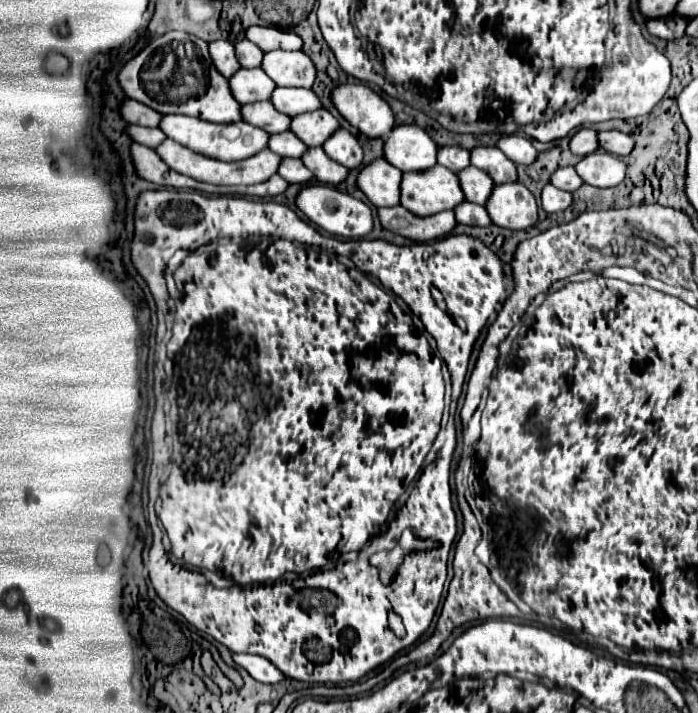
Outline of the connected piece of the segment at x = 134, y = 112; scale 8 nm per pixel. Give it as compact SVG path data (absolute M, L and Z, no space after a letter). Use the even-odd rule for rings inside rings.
M125 99L121 103L121 117L127 121L127 123L133 123L133 125L143 125L143 127L157 127L159 125L159 119L161 115L157 111L153 111L151 107L135 101L135 99Z

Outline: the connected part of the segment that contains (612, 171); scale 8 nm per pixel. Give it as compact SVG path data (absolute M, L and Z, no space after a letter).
M595 151L591 155L585 155L575 165L575 171L583 179L583 183L601 189L615 187L625 179L625 163L607 151Z

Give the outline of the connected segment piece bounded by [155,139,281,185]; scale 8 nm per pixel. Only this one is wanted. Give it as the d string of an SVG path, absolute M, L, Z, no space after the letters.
M165 139L165 143L161 143L161 147L155 147L155 151L157 151L157 155L161 155L161 159L163 159L173 171L177 171L177 173L181 173L181 175L187 175L187 177L193 177L193 179L197 179L197 181L213 183L213 185L255 185L255 183L263 183L263 181L269 179L273 173L277 173L279 161L281 161L279 155L273 155L273 151L265 149L265 151L259 151L257 155L253 155L253 157L249 157L249 159L223 163L223 161L211 159L211 157L193 153L191 149L175 143L173 139Z

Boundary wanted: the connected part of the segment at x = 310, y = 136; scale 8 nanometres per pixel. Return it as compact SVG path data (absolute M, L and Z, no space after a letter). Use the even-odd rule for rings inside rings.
M309 111L305 115L295 115L293 117L293 127L289 127L293 135L297 135L307 147L321 147L325 139L339 129L337 119L325 111Z

